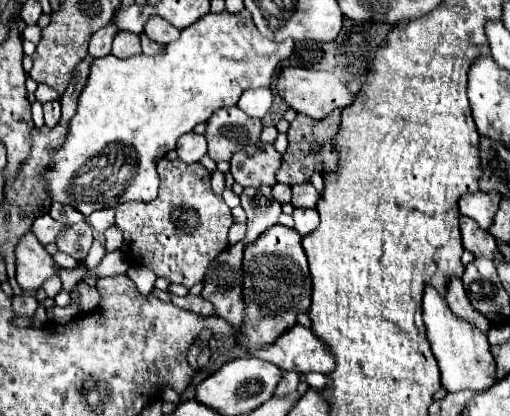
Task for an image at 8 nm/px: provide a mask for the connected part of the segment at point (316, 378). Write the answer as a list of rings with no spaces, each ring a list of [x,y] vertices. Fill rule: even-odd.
[[[310,372],[300,375],[300,381],[304,381],[310,388],[322,389],[326,385],[328,378],[322,373]]]

